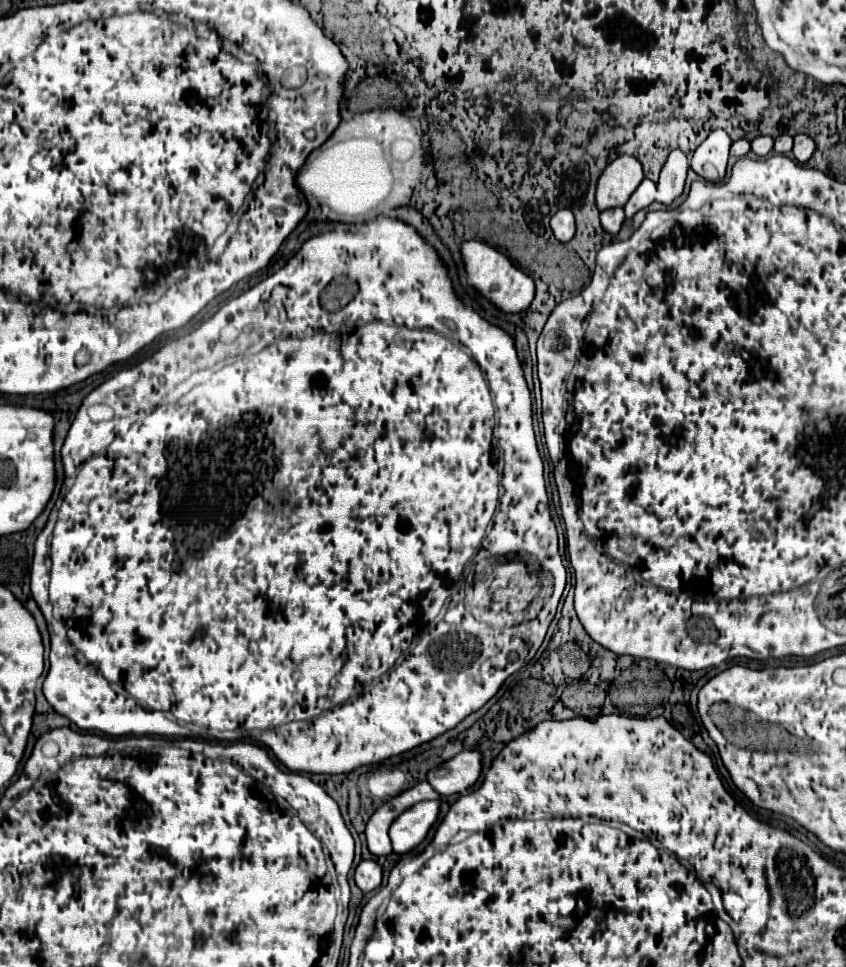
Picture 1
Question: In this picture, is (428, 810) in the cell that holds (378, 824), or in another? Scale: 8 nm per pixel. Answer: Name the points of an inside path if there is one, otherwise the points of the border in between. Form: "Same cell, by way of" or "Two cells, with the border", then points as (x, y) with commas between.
Two cells, with the border (393, 852), (388, 834), (391, 823), (403, 811), (421, 801), (440, 800)

